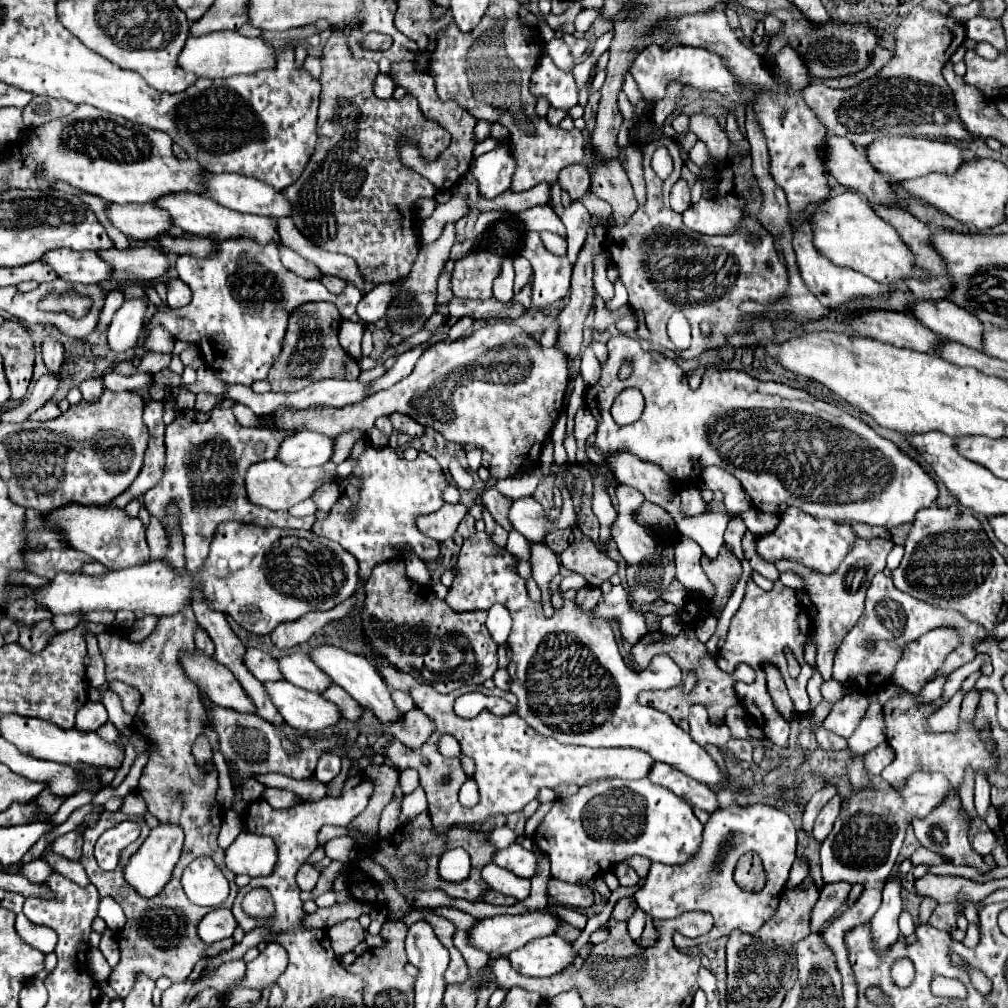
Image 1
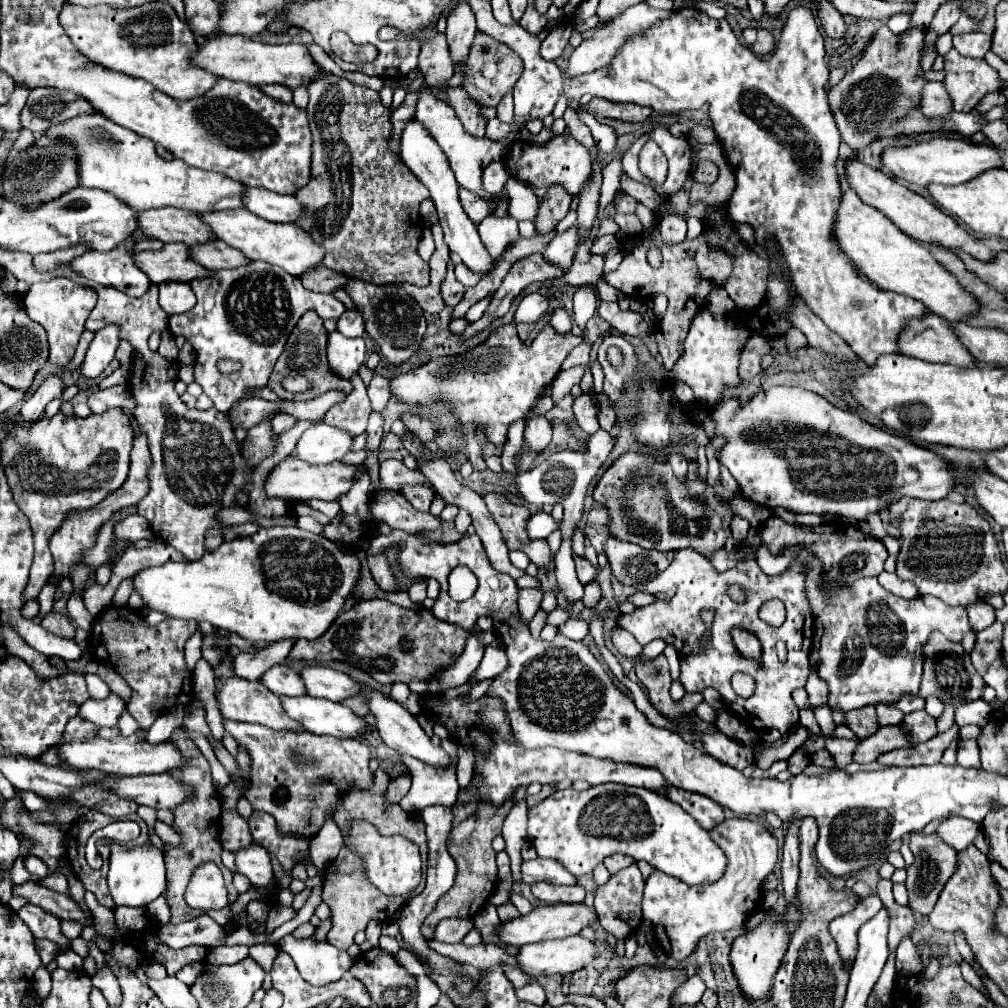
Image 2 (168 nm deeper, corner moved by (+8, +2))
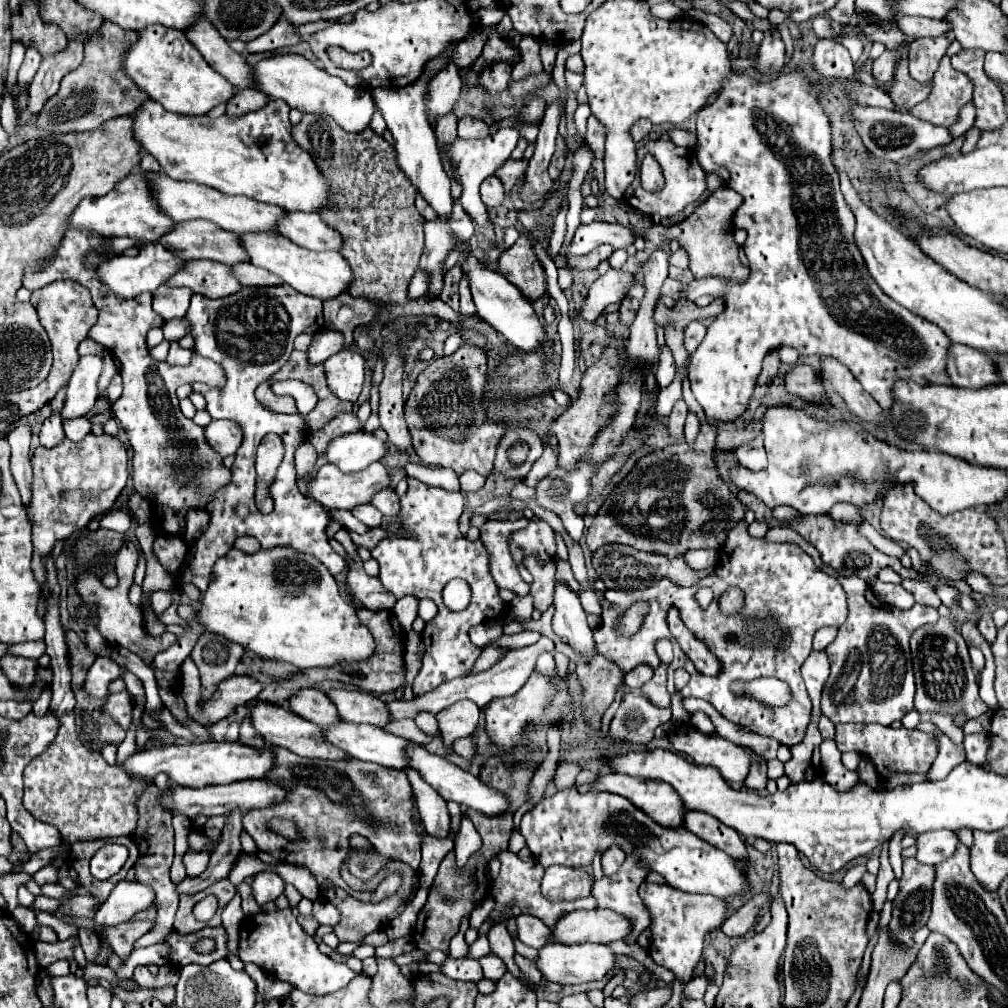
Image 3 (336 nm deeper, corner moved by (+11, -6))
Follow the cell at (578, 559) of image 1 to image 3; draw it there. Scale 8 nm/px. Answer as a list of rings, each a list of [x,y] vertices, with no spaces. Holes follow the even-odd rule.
[[[566,560],[556,562],[556,576],[558,576],[558,580],[566,580],[566,584],[570,584],[570,588],[574,588],[574,592],[580,590],[580,584],[576,582],[576,578],[572,574],[570,562],[566,562]]]

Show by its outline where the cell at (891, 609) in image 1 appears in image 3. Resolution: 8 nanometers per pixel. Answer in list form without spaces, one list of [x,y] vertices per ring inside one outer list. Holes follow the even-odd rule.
[[[776,526],[764,536],[768,542],[794,542],[806,550],[814,564],[826,572],[838,576],[844,592],[848,594],[848,618],[838,628],[838,636],[828,644],[826,654],[830,658],[830,676],[822,690],[822,714],[836,722],[878,722],[890,726],[894,720],[902,720],[906,712],[914,708],[914,672],[910,656],[910,636],[914,630],[934,624],[940,616],[932,606],[914,604],[910,610],[880,604],[866,582],[856,576],[840,576],[820,560],[818,550],[802,540],[794,530]]]

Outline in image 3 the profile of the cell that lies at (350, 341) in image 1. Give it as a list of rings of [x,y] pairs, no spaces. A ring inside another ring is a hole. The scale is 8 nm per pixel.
[[[344,348],[324,364],[328,388],[342,400],[356,402],[364,382],[364,358],[360,352]]]

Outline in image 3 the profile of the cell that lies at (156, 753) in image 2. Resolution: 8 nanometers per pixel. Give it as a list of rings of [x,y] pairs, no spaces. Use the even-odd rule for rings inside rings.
[[[202,742],[202,744],[172,744],[150,750],[136,750],[120,764],[128,774],[154,778],[158,774],[166,774],[174,784],[188,788],[204,788],[210,784],[230,784],[236,780],[250,780],[266,776],[268,768],[272,768],[270,750],[252,750],[240,742]]]

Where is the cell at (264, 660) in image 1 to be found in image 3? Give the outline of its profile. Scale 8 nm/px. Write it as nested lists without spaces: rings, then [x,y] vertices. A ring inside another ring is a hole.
[[[316,688],[298,690],[286,700],[286,704],[292,712],[318,724],[320,728],[326,728],[326,724],[334,724],[334,720],[340,720],[338,712],[334,712],[334,704],[330,704],[330,700],[326,700],[326,694]]]

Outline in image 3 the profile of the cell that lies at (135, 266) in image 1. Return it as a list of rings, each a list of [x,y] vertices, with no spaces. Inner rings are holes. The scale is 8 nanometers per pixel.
[[[186,260],[182,270],[172,274],[166,284],[176,288],[186,286],[192,292],[208,298],[230,296],[230,292],[238,292],[238,288],[242,288],[242,284],[230,276],[226,264],[212,260]]]

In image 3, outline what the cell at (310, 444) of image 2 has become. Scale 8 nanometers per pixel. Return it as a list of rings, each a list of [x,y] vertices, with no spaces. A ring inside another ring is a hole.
[[[350,432],[330,440],[322,458],[338,466],[342,472],[358,472],[380,460],[388,452],[388,444],[366,432]]]

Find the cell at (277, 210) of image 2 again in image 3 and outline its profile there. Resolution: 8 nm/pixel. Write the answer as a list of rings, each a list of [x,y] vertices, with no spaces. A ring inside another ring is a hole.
[[[286,212],[276,224],[276,230],[308,250],[338,250],[342,240],[338,232],[326,226],[318,214]]]

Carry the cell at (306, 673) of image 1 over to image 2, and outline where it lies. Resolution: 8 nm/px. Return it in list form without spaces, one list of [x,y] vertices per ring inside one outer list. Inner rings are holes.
[[[309,666],[301,672],[301,678],[307,686],[309,696],[315,698],[325,698],[331,702],[343,702],[347,698],[353,698],[359,694],[361,686],[349,678],[343,672],[337,672],[329,666]]]

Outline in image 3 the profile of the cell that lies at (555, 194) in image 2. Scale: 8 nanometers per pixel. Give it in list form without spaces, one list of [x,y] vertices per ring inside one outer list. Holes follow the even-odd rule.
[[[534,234],[520,236],[514,246],[502,252],[498,260],[498,272],[506,276],[514,286],[518,286],[524,296],[538,298],[546,288],[544,268],[538,262],[532,246]]]

